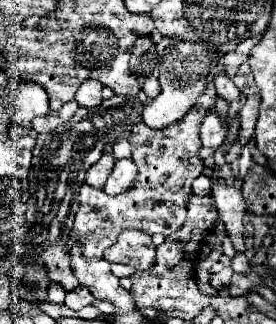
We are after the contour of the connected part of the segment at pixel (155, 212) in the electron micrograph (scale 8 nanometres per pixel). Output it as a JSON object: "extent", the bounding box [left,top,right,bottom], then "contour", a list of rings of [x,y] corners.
{"extent":[67,107,213,259],"contour":[[[193,107],[179,123],[163,129],[163,131],[157,131],[157,129],[151,129],[147,127],[145,123],[137,123],[133,129],[131,129],[131,147],[133,147],[133,161],[137,165],[137,183],[133,189],[125,191],[115,197],[107,195],[103,190],[95,189],[87,183],[81,185],[81,191],[79,191],[79,211],[75,213],[75,223],[73,223],[73,229],[71,229],[71,241],[67,245],[67,249],[71,247],[73,241],[81,241],[83,243],[83,255],[89,257],[89,259],[101,259],[103,257],[103,251],[107,247],[111,247],[119,233],[125,231],[125,229],[139,229],[143,233],[149,233],[149,235],[155,235],[155,233],[163,233],[163,235],[171,235],[175,231],[179,231],[187,219],[187,201],[191,197],[191,183],[201,175],[203,171],[203,161],[199,159],[197,151],[201,149],[201,139],[199,139],[199,123],[203,123],[203,117],[207,113],[211,113],[213,109],[199,109],[199,107]]]}

